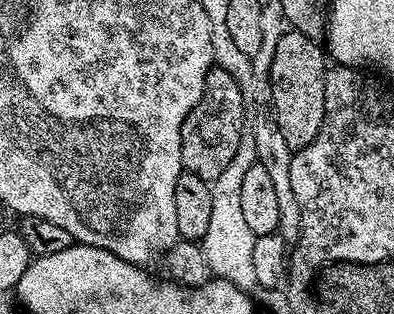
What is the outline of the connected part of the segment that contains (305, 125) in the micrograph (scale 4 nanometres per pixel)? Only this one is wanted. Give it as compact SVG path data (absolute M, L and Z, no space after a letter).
M287 29L283 37L279 37L279 45L275 45L275 59L271 61L269 81L273 115L277 119L283 138L291 148L306 147L315 137L315 133L319 133L319 125L323 125L326 70L327 55L318 40L309 39L303 33L292 29Z

